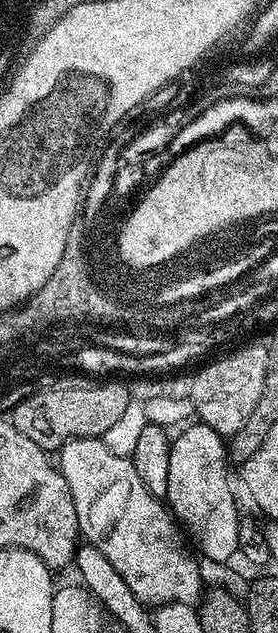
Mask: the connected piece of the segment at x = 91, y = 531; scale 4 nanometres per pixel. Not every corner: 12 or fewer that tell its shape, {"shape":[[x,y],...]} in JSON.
{"shape":[[101,438],[56,465],[81,537],[143,604],[197,603],[163,499]]}

